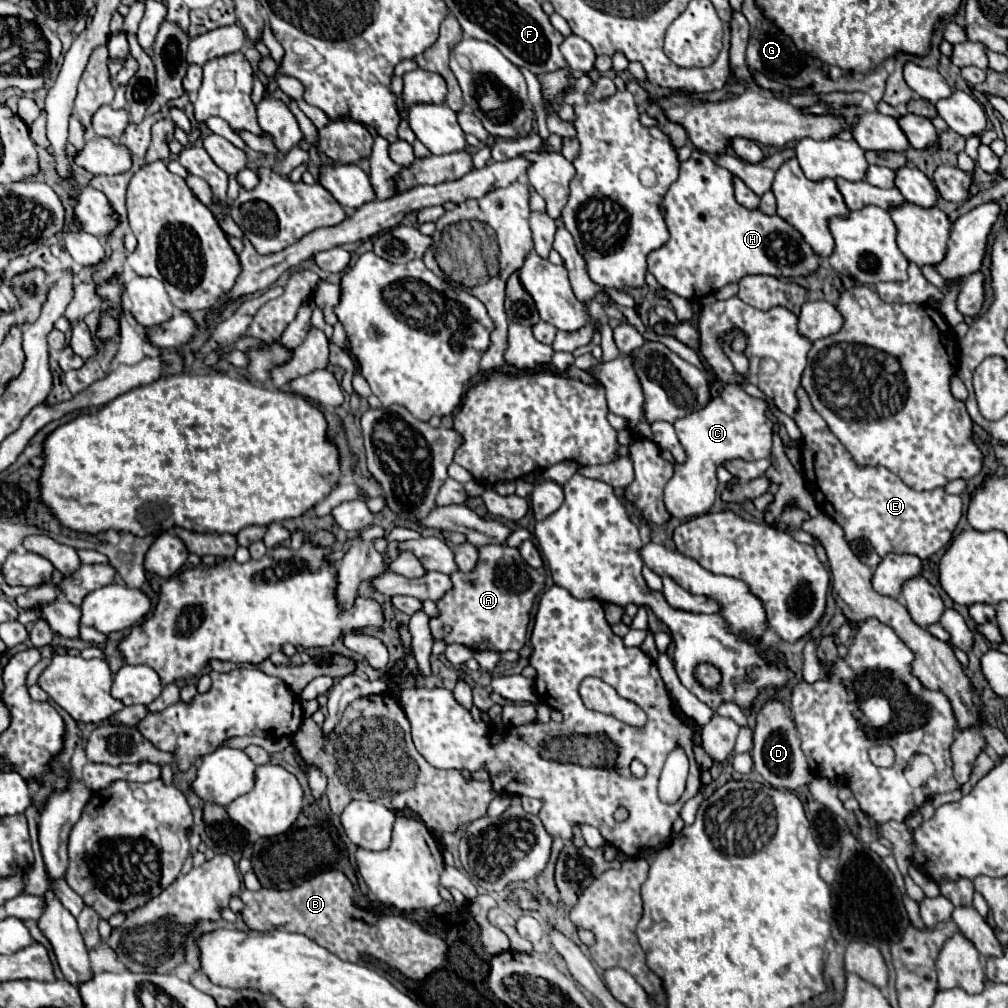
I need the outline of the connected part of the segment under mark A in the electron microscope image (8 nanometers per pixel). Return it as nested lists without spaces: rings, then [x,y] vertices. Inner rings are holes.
[[[484,545],[478,549],[478,563],[474,567],[474,571],[464,573],[464,571],[454,571],[450,575],[452,579],[452,589],[436,601],[436,607],[440,611],[438,617],[430,619],[430,633],[432,639],[438,641],[442,639],[446,645],[452,643],[460,643],[470,647],[472,651],[498,651],[504,653],[508,649],[520,651],[526,643],[526,631],[528,631],[528,623],[530,623],[530,611],[534,607],[534,599],[544,591],[544,583],[546,583],[546,571],[544,569],[530,569],[522,555],[518,553],[518,549],[508,547],[508,545]],[[444,625],[450,625],[450,631],[444,631]]]

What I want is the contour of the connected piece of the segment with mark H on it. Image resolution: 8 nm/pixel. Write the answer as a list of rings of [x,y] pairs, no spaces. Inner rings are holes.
[[[694,149],[690,159],[680,165],[680,177],[672,183],[662,203],[666,211],[666,227],[670,239],[648,255],[648,271],[668,291],[694,301],[704,295],[712,295],[728,283],[738,283],[746,275],[772,275],[778,279],[808,277],[818,271],[822,257],[804,241],[804,237],[782,217],[766,215],[760,209],[746,209],[738,205],[732,189],[732,173],[714,165],[712,157]]]

